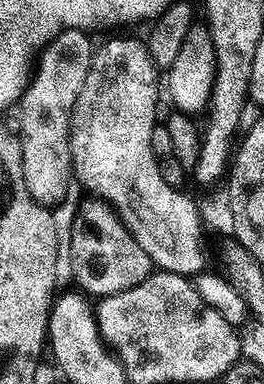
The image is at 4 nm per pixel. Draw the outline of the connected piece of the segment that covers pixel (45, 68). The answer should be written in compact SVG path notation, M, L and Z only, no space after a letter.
M64 30L41 48L28 87L18 104L21 131L18 138L23 155L23 177L36 203L47 207L53 207L62 200L70 178L68 136L71 134L73 107L92 67L94 43L90 39L91 36L85 31Z

